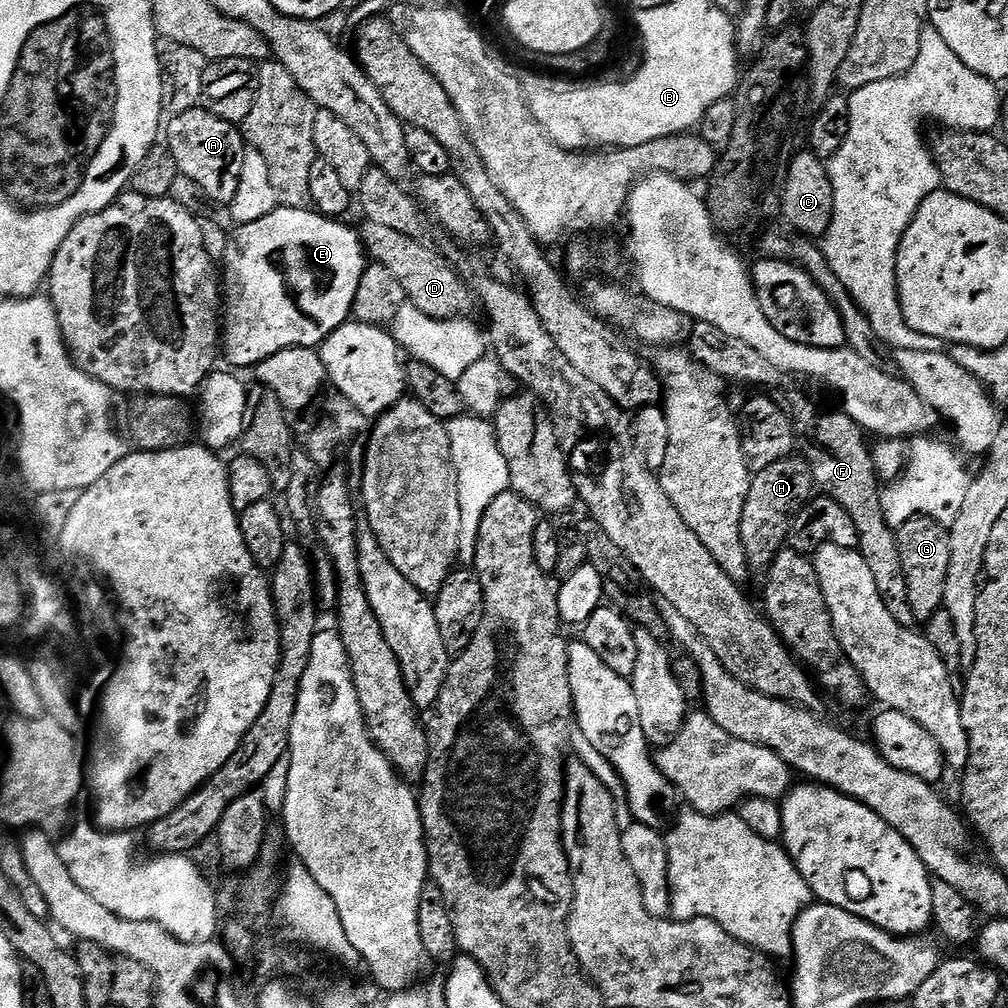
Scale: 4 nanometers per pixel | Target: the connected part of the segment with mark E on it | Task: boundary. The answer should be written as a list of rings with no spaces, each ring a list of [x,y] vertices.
[[[277,207],[264,218],[255,222],[239,225],[228,237],[227,250],[222,261],[222,354],[231,363],[231,367],[240,369],[255,367],[266,358],[283,348],[319,347],[334,330],[349,323],[354,306],[354,294],[358,294],[358,282],[366,267],[366,251],[361,233],[356,228],[347,228],[339,219],[321,215],[313,209]]]

